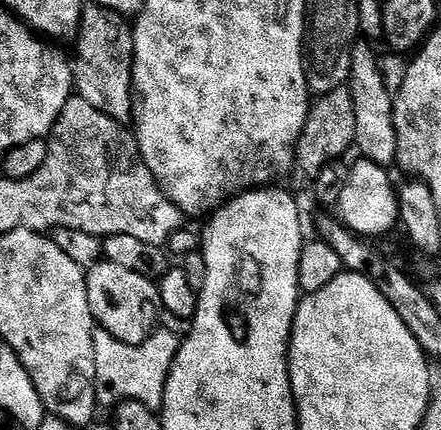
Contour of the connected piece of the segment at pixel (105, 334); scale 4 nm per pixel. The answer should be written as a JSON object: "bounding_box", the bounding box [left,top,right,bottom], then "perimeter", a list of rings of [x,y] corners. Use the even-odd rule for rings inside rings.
{"bounding_box":[95,330,180,412],"perimeter":[[[96,330],[95,398],[108,409],[127,401],[140,402],[149,410],[158,412],[163,405],[169,369],[179,352],[180,336],[171,331],[156,330],[141,345],[129,345],[114,339],[108,331]]]}

